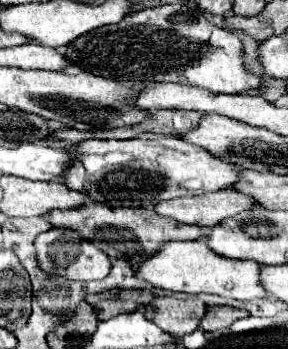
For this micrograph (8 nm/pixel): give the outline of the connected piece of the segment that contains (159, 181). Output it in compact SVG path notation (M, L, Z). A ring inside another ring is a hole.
M141 134L133 140L85 140L77 148L73 148L71 154L75 154L75 166L71 166L71 174L67 174L67 186L71 186L71 190L89 194L89 198L109 206L143 206L151 210L155 204L165 200L231 188L241 174L239 166L213 156L205 148L189 144L181 138L161 134Z

